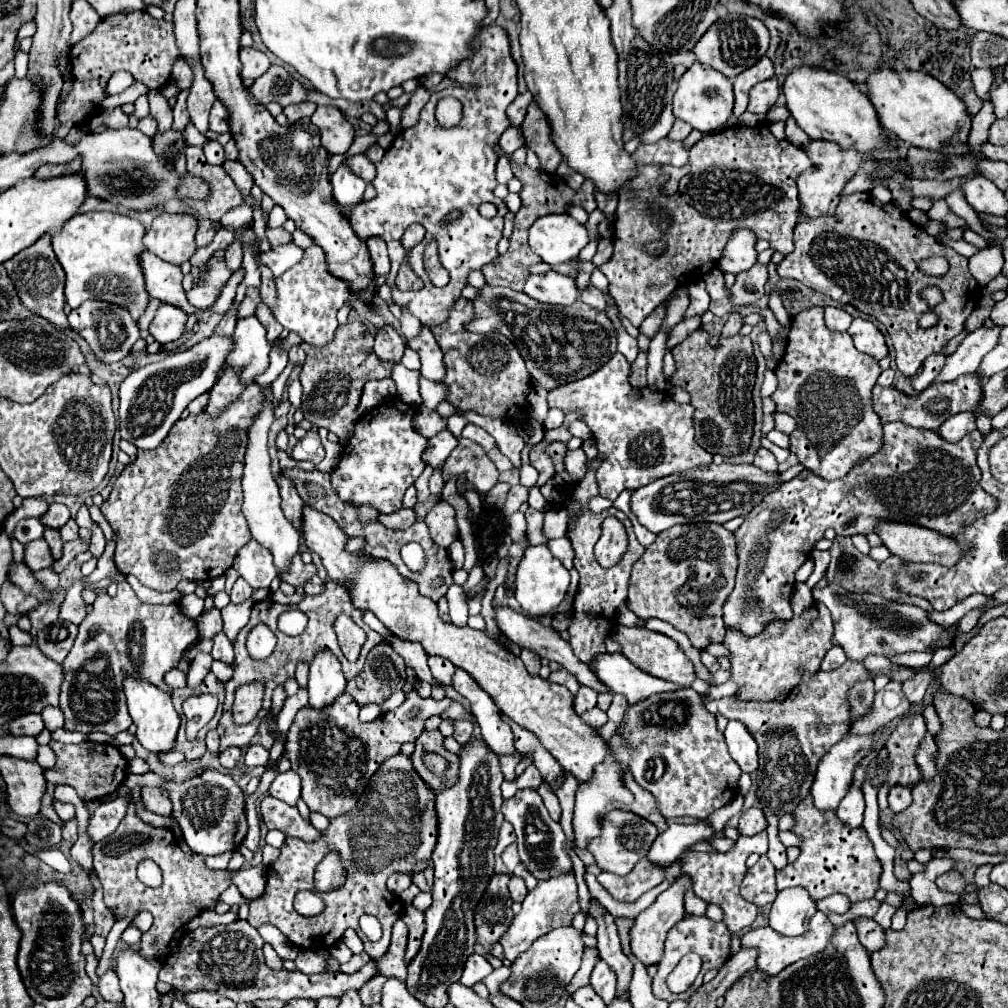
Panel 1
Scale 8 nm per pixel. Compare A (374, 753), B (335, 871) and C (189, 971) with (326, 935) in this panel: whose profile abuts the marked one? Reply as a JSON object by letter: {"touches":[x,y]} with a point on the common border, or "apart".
{"A":{"touches":[367,786]},"B":{"touches":[318,865]},"C":{"touches":[251,924]}}

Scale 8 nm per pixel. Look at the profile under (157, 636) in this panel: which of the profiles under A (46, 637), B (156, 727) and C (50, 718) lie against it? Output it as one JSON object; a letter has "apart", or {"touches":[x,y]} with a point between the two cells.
{"A":{"touches":[72,645]},"B":{"touches":[144,681]},"C":{"touches":[63,715]}}

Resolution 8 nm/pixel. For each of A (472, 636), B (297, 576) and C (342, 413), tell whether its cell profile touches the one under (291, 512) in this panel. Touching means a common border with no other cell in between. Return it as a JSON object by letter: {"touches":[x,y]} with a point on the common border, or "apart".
{"A":{"touches":[300,518]},"B":"apart","C":"apart"}

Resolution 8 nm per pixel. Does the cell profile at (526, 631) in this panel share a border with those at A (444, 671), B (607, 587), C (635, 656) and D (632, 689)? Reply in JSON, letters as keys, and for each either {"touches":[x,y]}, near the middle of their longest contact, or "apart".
{"A":"apart","B":{"touches":[576,656]},"C":"apart","D":{"touches":[599,678]}}

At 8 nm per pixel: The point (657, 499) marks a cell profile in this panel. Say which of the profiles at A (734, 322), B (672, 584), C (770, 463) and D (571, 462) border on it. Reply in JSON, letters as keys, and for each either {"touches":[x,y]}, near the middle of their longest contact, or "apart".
{"A":"apart","B":{"touches":[689,523]},"C":{"touches":[762,470]},"D":"apart"}

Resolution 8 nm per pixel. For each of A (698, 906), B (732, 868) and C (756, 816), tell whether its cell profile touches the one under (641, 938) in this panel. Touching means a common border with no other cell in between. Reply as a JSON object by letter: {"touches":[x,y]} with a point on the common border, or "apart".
{"A":{"touches":[684,900]},"B":{"touches":[688,879]},"C":"apart"}

